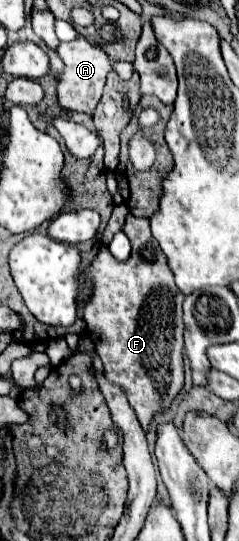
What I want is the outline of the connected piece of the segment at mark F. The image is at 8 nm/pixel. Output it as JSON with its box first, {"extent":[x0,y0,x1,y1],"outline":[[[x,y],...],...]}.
{"extent":[83,215,185,431],"outline":[[[127,215],[123,233],[131,241],[131,257],[123,263],[111,257],[107,247],[101,247],[97,257],[91,261],[85,277],[91,281],[91,295],[83,307],[83,319],[87,323],[87,335],[95,343],[95,351],[105,365],[107,381],[119,385],[135,411],[143,431],[149,431],[151,419],[157,413],[171,409],[173,399],[183,389],[183,299],[185,295],[177,289],[173,273],[167,265],[167,257],[161,251],[157,239],[151,235],[149,219]]]}

